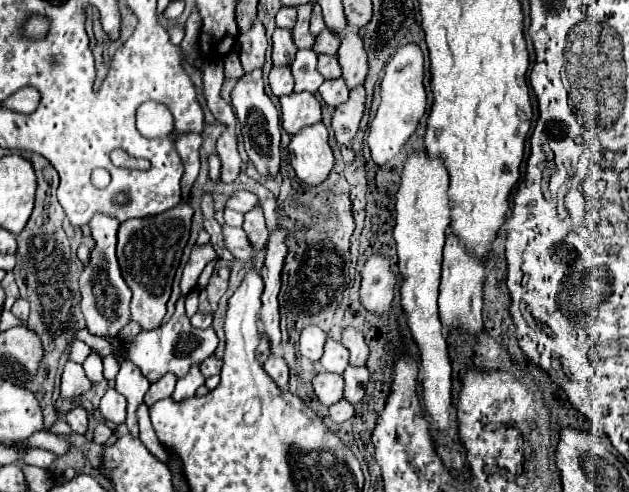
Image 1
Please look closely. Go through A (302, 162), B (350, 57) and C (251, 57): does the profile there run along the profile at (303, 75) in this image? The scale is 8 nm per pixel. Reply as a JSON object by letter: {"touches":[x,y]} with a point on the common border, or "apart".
{"A":"apart","B":"apart","C":"apart"}

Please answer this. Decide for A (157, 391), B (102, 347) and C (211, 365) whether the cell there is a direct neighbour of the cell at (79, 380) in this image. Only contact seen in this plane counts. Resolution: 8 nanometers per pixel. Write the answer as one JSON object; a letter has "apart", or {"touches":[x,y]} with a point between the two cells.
{"A":"apart","B":"apart","C":"apart"}

